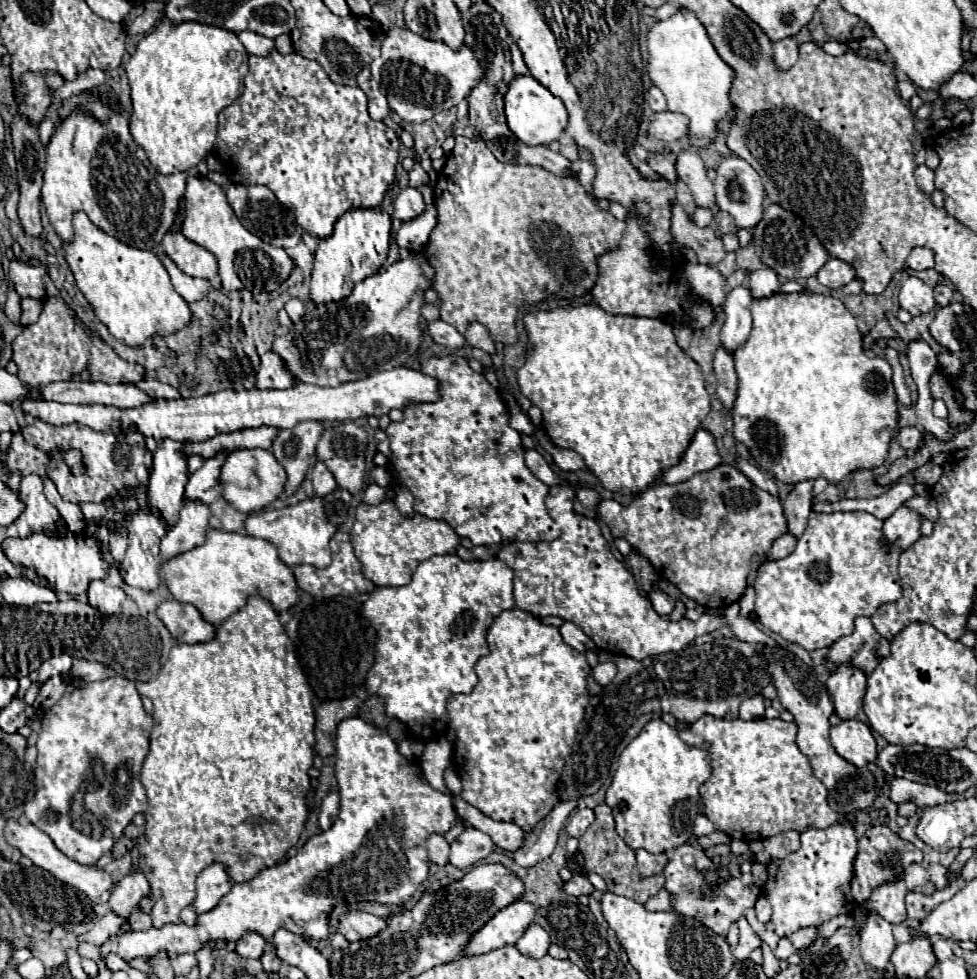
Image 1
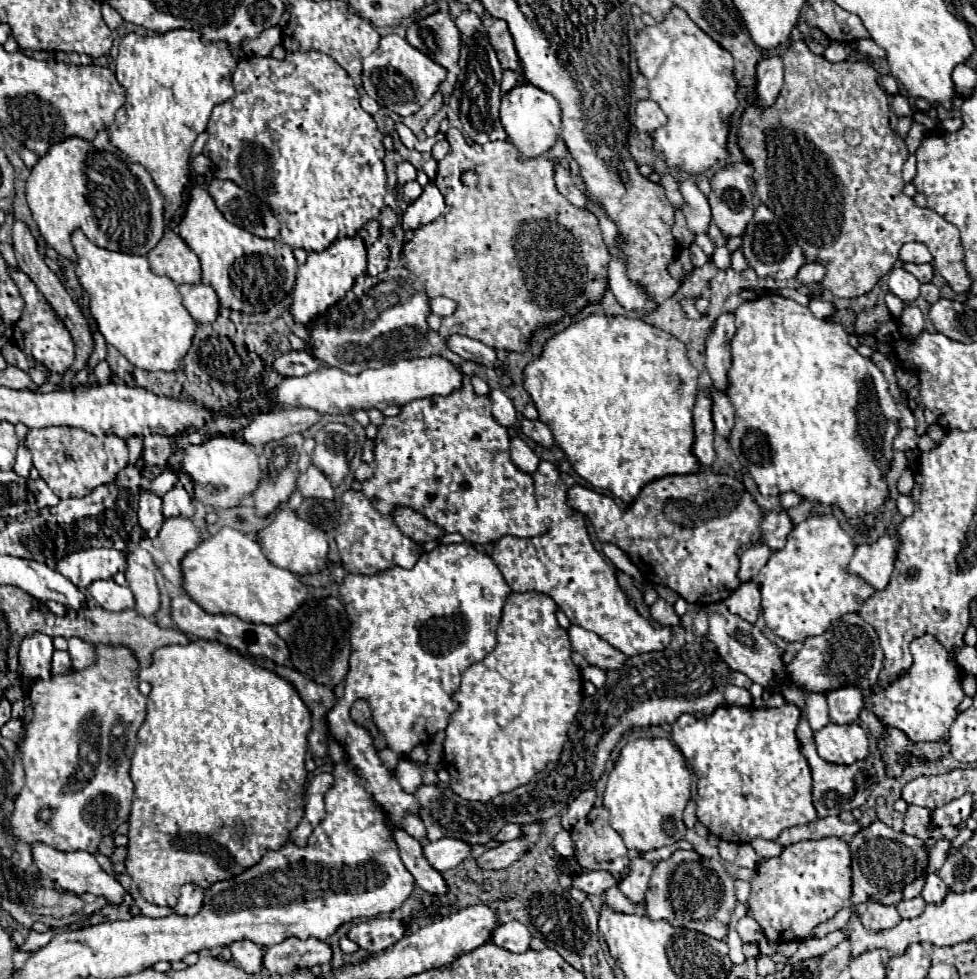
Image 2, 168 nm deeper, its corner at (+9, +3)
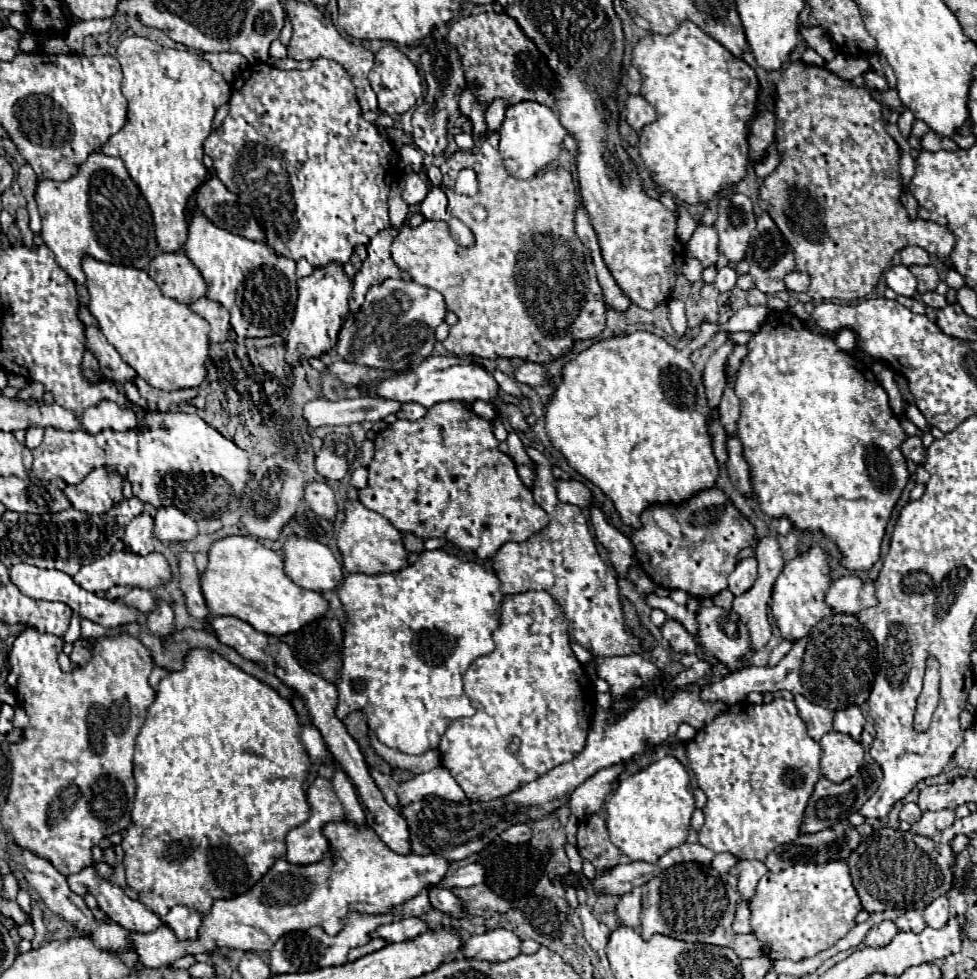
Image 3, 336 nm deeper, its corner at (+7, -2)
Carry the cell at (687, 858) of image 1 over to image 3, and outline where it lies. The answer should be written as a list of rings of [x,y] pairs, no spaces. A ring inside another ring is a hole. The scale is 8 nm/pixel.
[[[695,862],[675,864],[641,886],[641,936],[649,940],[653,934],[671,936],[685,942],[703,942],[729,946],[735,932],[731,930],[739,892],[733,890],[717,870]]]

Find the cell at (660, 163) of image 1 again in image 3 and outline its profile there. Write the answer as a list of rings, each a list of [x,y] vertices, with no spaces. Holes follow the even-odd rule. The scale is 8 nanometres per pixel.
[[[679,208],[679,218],[677,218],[677,238],[687,244],[689,238],[693,236],[693,228],[697,228],[697,222],[691,218],[691,214],[685,208]]]

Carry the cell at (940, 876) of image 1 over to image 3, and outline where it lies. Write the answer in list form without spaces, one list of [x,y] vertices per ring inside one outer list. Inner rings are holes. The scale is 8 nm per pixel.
[[[939,896],[923,910],[923,918],[931,928],[943,928],[949,920],[949,900],[947,896]]]

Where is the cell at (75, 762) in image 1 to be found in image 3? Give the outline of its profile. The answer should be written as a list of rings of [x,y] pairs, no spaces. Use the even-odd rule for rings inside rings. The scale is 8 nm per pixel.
[[[33,628],[23,630],[17,640],[13,642],[13,648],[9,654],[9,663],[12,672],[19,675],[19,684],[17,684],[17,700],[19,704],[25,708],[27,716],[29,716],[29,726],[23,730],[23,740],[17,744],[11,744],[9,750],[9,760],[11,760],[11,786],[9,786],[9,794],[7,794],[7,802],[1,808],[1,822],[5,832],[23,848],[29,848],[31,852],[35,852],[41,858],[47,858],[61,874],[71,876],[81,872],[83,868],[91,866],[93,858],[91,858],[91,848],[95,844],[99,844],[101,838],[111,836],[113,832],[123,832],[129,822],[131,822],[131,810],[133,810],[133,800],[135,800],[135,778],[133,778],[133,746],[135,746],[135,738],[145,722],[147,716],[147,708],[151,706],[151,702],[155,700],[155,690],[149,686],[149,674],[155,668],[151,652],[141,644],[141,640],[129,636],[129,634],[115,634],[115,636],[105,636],[101,640],[95,642],[93,646],[93,656],[85,666],[79,666],[71,672],[63,672],[59,668],[57,662],[57,654],[61,652],[61,638],[59,636],[51,636],[51,634],[41,634]]]

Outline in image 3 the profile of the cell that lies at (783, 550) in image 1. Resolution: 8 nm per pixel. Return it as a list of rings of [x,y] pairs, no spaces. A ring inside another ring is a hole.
[[[745,558],[731,572],[731,576],[729,576],[729,590],[735,596],[741,596],[753,586],[755,578],[757,578],[757,560],[755,558]]]

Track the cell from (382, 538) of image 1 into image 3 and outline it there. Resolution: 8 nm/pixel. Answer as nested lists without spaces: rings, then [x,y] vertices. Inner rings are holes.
[[[359,500],[345,504],[345,524],[337,536],[337,546],[343,558],[343,568],[349,574],[383,574],[399,572],[407,566],[407,550],[403,548],[403,534],[389,524],[381,514],[367,510]]]

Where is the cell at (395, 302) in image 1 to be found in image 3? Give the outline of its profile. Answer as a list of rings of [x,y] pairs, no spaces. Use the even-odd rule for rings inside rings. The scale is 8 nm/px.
[[[385,280],[369,288],[357,314],[349,314],[337,340],[337,354],[355,364],[373,368],[409,370],[429,358],[435,344],[435,328],[445,320],[445,300],[439,292],[413,280]]]

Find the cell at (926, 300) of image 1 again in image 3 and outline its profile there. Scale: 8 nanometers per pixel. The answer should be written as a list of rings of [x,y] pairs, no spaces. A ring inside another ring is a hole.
[[[903,264],[891,266],[885,274],[885,282],[895,294],[901,294],[901,296],[915,296],[917,292],[917,280]]]

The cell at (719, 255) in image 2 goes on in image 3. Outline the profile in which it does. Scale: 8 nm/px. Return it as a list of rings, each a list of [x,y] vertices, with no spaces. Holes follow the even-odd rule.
[[[725,266],[717,272],[717,278],[715,278],[715,290],[719,292],[731,292],[735,288],[735,280],[737,280],[737,274],[731,266]]]

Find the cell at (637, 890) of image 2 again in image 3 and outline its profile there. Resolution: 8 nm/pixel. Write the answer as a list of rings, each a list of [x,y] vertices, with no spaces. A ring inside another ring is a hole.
[[[633,888],[625,896],[621,896],[613,912],[615,912],[615,916],[617,916],[621,926],[639,928],[639,918],[641,918],[641,888]]]

